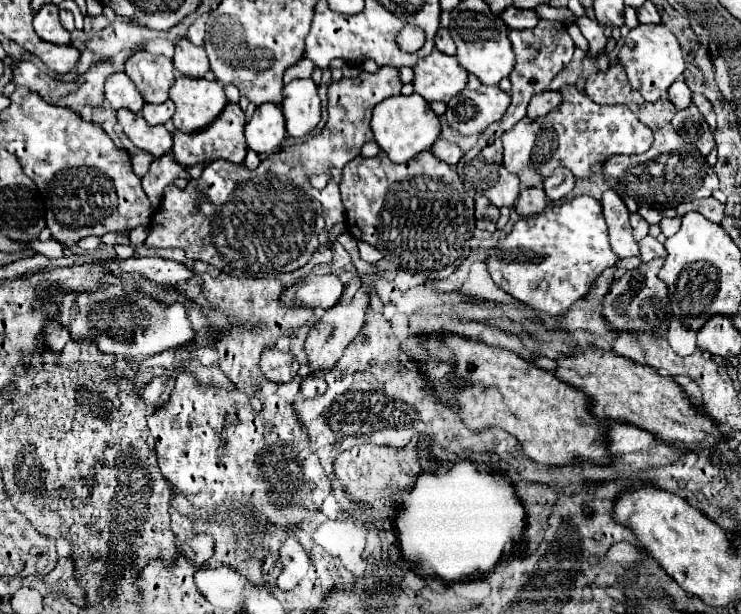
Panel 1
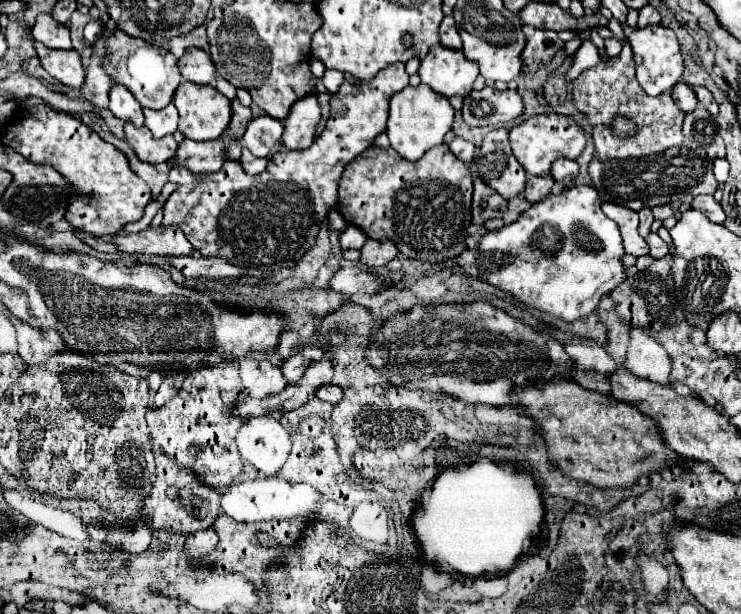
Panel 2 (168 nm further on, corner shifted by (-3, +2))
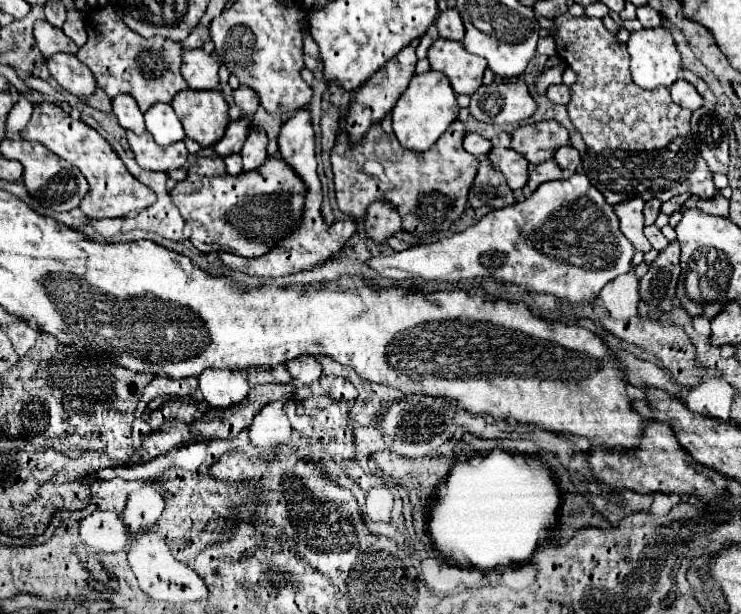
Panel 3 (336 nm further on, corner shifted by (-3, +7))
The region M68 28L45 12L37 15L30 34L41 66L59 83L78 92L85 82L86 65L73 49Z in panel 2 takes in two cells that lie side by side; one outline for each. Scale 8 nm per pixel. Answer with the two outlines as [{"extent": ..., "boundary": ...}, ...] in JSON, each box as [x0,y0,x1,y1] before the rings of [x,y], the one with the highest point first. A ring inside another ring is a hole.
[{"extent":[30,12,73,50],"boundary":[[[51,12],[37,15],[34,26],[30,30],[33,40],[50,49],[70,50],[73,48],[69,27],[59,23]]]},{"extent":[33,40,86,92],"boundary":[[[33,40],[34,50],[40,59],[41,66],[51,77],[59,83],[68,86],[70,90],[78,92],[85,82],[86,65],[83,57],[73,48],[70,50],[50,49],[38,41]]]}]

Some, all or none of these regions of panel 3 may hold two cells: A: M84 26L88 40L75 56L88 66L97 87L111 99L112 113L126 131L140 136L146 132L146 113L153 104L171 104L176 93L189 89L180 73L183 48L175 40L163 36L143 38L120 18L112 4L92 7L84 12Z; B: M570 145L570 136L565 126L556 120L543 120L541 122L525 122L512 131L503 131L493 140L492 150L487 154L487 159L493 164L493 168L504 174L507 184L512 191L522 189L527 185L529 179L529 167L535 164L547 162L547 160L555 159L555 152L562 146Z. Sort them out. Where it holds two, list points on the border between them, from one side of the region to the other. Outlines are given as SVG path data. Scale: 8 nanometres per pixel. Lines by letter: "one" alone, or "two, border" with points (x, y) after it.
A: two, border (111, 99), (119, 93), (129, 93), (142, 113)
B: two, border (510, 131), (511, 145), (530, 165)

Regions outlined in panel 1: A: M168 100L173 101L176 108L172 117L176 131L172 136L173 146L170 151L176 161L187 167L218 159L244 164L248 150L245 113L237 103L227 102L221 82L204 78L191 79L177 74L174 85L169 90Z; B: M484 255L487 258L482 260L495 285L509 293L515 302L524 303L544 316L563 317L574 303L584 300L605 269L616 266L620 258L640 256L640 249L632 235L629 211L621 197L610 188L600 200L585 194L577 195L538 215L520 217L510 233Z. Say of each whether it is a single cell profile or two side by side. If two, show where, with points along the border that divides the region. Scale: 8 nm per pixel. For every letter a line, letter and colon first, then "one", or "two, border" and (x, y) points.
A: two, border (228, 102), (218, 116), (203, 130), (190, 134), (176, 130)
B: two, border (600, 200), (601, 212), (606, 222), (610, 247), (620, 257)

